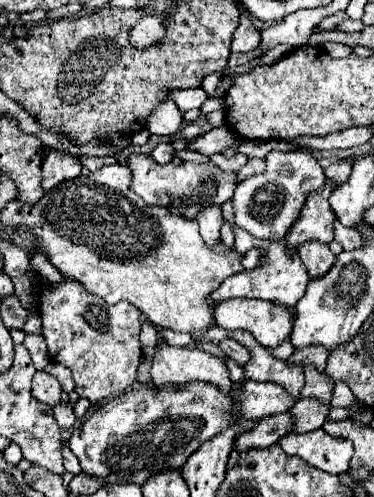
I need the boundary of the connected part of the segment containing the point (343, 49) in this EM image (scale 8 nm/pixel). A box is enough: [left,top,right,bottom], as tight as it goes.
[323,42,353,58]

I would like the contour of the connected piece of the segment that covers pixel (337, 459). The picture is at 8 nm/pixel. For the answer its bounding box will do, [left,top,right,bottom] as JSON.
[279,428,353,474]

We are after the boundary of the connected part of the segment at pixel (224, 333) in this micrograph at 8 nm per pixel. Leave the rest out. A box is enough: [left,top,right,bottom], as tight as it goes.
[204,326,305,398]

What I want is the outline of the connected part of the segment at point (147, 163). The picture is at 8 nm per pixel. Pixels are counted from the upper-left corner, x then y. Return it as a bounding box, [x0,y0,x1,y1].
[127,154,235,220]

